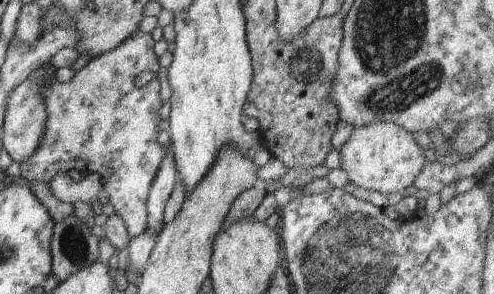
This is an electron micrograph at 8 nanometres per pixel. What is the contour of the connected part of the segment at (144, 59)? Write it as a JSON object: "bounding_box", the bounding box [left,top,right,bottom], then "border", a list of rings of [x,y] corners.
{"bounding_box":[20,33,167,238],"border":[[[134,33],[119,47],[93,58],[88,65],[76,72],[68,83],[48,83],[44,87],[46,103],[46,129],[40,139],[40,147],[20,163],[22,182],[40,181],[50,183],[56,173],[69,173],[77,177],[98,174],[104,191],[110,196],[110,205],[134,238],[147,230],[147,201],[160,171],[167,148],[157,141],[161,121],[159,111],[163,105],[160,98],[160,82],[157,78],[142,87],[136,87],[135,79],[143,71],[156,73],[159,62],[154,54],[155,40],[150,34]]]}

